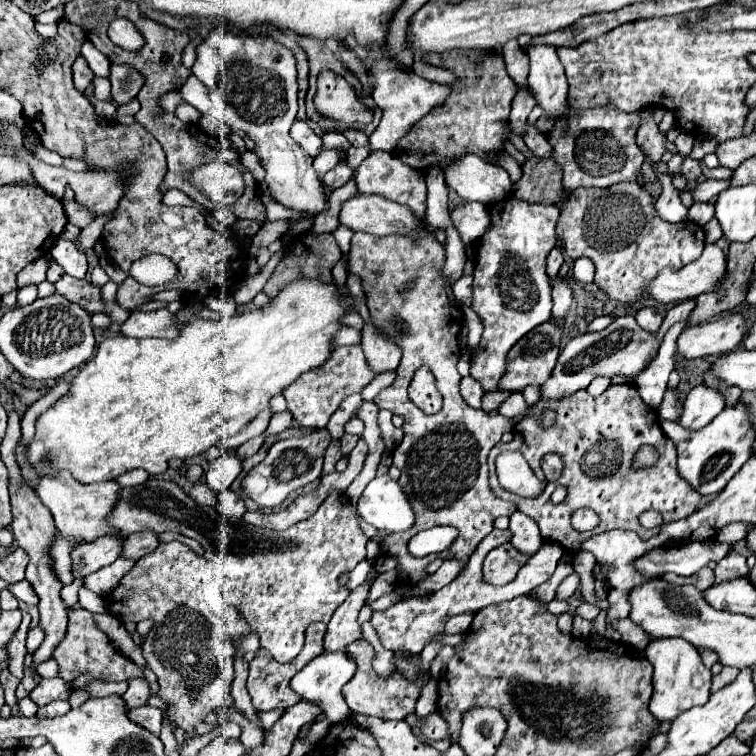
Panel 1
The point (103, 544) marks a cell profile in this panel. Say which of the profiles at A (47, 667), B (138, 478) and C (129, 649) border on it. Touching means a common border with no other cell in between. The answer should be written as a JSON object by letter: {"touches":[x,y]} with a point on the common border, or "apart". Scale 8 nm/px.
{"A":"apart","B":"apart","C":"apart"}

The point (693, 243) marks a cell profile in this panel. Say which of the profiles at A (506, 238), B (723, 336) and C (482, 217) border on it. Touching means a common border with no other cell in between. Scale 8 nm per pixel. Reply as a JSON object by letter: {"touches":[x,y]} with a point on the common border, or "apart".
{"A":{"touches":[556,223]},"B":"apart","C":"apart"}

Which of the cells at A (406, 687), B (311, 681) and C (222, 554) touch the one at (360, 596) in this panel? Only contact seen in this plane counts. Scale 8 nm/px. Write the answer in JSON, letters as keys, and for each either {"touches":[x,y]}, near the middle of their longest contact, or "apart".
{"A":{"touches":[353,641]},"B":{"touches":[335,649]},"C":{"touches":[338,607]}}

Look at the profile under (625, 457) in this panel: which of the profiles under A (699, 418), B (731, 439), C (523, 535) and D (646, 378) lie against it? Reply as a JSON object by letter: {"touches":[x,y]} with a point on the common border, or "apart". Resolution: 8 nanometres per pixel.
{"A":"apart","B":{"touches":[676,460]},"C":{"touches":[533,522]},"D":{"touches":[642,399]}}

